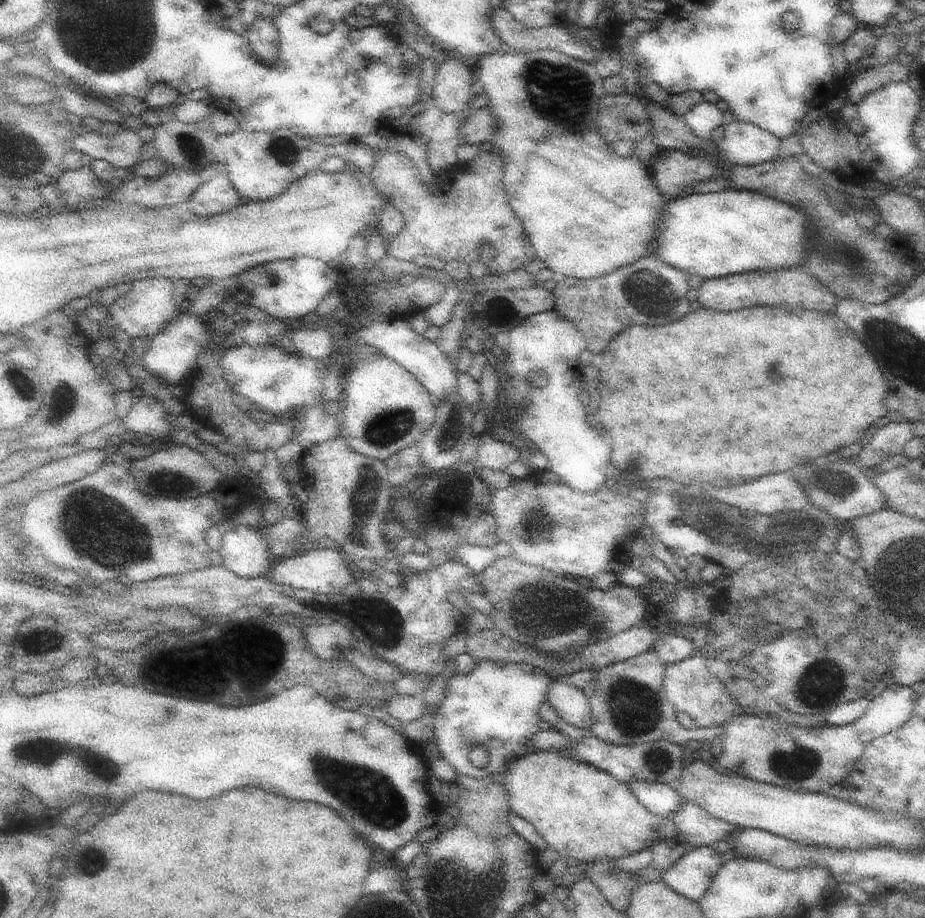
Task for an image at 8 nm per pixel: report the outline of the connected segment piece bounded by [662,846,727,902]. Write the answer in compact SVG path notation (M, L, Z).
M712 846L688 850L674 866L664 872L662 880L668 888L676 890L692 902L699 902L708 892L713 877L722 868L726 858Z

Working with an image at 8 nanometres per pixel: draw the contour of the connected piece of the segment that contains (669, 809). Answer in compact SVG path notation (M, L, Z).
M631 780L628 783L632 794L637 796L638 801L649 812L662 817L672 817L680 806L686 804L686 800L682 800L682 796L678 794L678 790L671 788L668 784L662 783L646 783L646 780Z

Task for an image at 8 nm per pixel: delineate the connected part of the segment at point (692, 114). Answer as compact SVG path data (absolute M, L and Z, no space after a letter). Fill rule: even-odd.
M702 100L694 108L690 108L683 118L696 136L711 140L717 139L720 135L724 114L715 104Z

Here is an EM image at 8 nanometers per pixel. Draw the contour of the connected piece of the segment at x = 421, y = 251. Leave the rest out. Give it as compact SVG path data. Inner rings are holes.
M371 149L373 159L375 160L374 168L370 174L373 183L375 184L376 190L379 190L384 197L389 199L389 202L392 203L405 218L405 225L403 231L400 234L397 234L394 238L391 239L390 252L397 259L402 259L405 261L414 262L416 258L422 258L425 256L437 256L441 259L447 261L462 261L466 264L474 264L474 262L481 261L480 251L484 248L484 244L492 244L496 248L496 273L500 276L506 276L510 272L514 272L518 269L522 269L524 266L528 266L532 261L537 258L536 250L532 248L532 242L528 240L526 233L524 232L524 224L516 218L516 214L512 212L512 208L508 206L508 200L506 200L506 192L504 192L504 162L502 162L502 156L498 152L493 153L485 150L480 150L480 152L474 157L474 159L469 163L457 162L452 168L440 171L433 181L429 185L425 185L421 179L420 169L414 164L408 156L401 152L394 152L388 149Z

